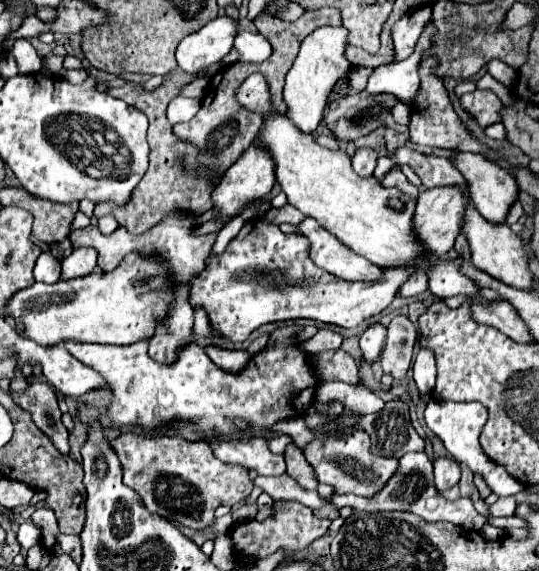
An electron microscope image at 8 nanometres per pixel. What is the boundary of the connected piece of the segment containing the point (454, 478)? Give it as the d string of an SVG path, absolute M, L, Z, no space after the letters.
M446 457L434 461L434 485L440 493L454 487L458 481L460 481L460 467L456 461Z

